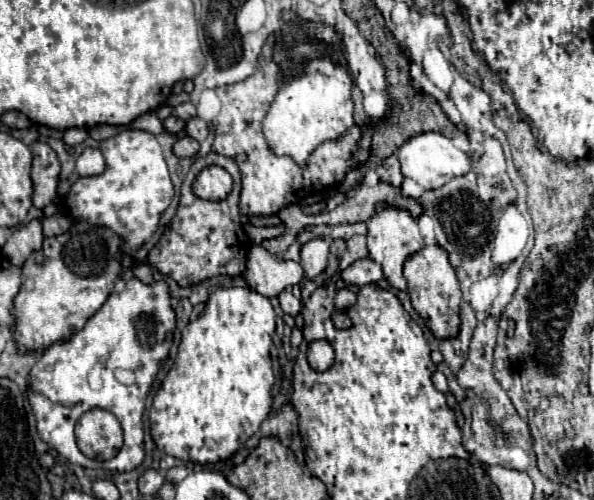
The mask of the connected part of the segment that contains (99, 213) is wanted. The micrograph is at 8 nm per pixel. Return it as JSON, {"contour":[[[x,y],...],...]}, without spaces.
{"contour":[[[125,129],[109,139],[101,148],[105,155],[105,173],[93,177],[79,177],[65,195],[65,211],[73,221],[87,221],[89,225],[109,227],[123,241],[123,267],[133,263],[135,251],[153,237],[159,229],[159,219],[173,199],[173,183],[163,157],[163,149],[153,133],[141,129]]]}

